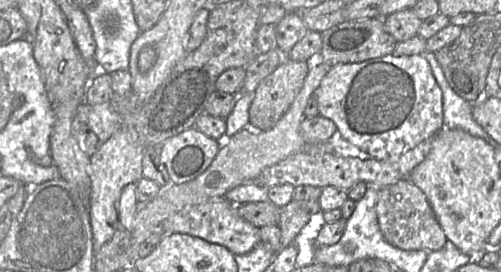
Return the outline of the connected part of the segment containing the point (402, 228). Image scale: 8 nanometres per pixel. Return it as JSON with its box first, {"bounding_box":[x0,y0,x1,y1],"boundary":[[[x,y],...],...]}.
{"bounding_box":[257,138,447,250],"boundary":[[[432,138],[422,141],[398,158],[379,161],[373,158],[343,157],[326,153],[321,148],[305,148],[291,154],[284,160],[263,170],[257,183],[270,188],[280,184],[291,184],[294,187],[310,185],[324,188],[332,186],[349,191],[359,182],[378,187],[376,213],[380,230],[385,239],[393,246],[403,250],[440,250],[447,242],[436,215],[425,194],[415,186],[409,176],[412,170],[428,155]]]}

